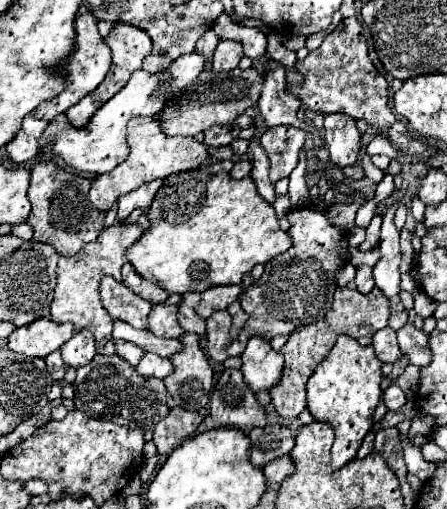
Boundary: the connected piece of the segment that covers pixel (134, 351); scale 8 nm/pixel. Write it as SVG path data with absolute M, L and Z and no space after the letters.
M115 340L115 352L123 360L127 360L131 366L137 366L137 362L143 354L143 350L137 344L131 344L131 342L125 342L125 340Z

